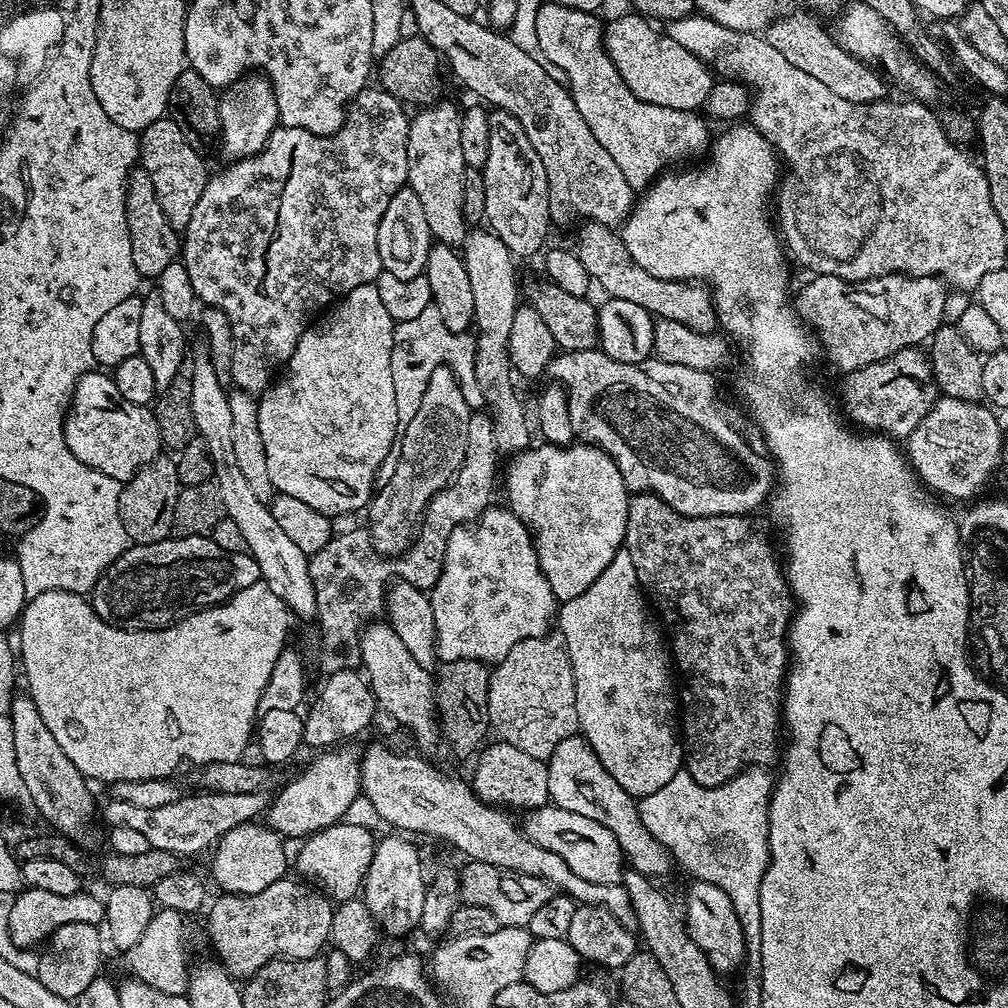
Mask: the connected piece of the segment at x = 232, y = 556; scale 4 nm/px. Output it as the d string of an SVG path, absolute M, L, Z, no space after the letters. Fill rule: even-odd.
M181 536L169 538L162 542L154 542L153 544L132 544L125 548L119 558L114 561L104 573L103 577L97 582L96 587L90 593L90 603L95 612L101 616L107 624L114 624L118 628L126 628L138 632L151 632L157 628L169 628L171 624L177 624L180 620L185 620L190 614L200 612L204 608L211 608L213 604L221 603L233 596L236 592L246 590L246 586L254 586L261 583L260 571L258 570L258 562L247 552L231 552L230 550L222 550L222 546L218 546L218 542L214 542L208 536Z

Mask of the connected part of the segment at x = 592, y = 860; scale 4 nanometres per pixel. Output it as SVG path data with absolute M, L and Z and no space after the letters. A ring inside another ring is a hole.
M555 806L533 808L522 820L526 835L538 842L546 850L554 850L578 878L586 878L586 882L599 884L619 884L622 880L622 869L626 857L620 849L618 838L602 822L594 822L594 818L585 818L583 814L573 814L570 810L562 810Z

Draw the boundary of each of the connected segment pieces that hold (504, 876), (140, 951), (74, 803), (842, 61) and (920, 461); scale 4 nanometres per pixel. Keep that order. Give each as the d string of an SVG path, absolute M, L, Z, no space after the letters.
M468 860L465 865L458 872L459 899L470 906L486 906L486 910L490 910L490 914L494 914L505 928L522 928L528 925L530 918L534 918L536 911L545 902L550 902L554 894L551 884L530 874L506 870L477 860Z
M169 908L156 910L146 926L145 933L134 946L123 953L124 964L128 967L127 975L134 980L141 980L154 990L162 990L167 996L183 996L188 991L188 924L185 913Z
M16 694L12 697L12 725L14 726L14 758L18 758L18 771L22 773L22 783L30 790L32 808L40 811L44 820L53 824L55 831L68 837L73 844L85 846L92 840L92 815L97 815L98 804L92 797L89 781L66 758L62 746L50 734L46 727L46 718L38 714L34 698L27 694Z
M796 10L786 16L781 15L768 26L764 37L774 50L777 50L786 62L806 74L813 75L818 82L824 83L834 94L841 95L848 102L871 104L876 100L885 99L888 84L883 75L871 65L854 59L836 42L829 31L827 33L823 30L809 11L803 11Z
M941 395L936 401L936 405L930 410L930 414L926 414L926 418L922 418L922 422L918 422L918 426L914 426L914 430L906 437L906 455L909 464L912 465L912 469L920 477L921 481L929 489L935 490L937 488L940 492L949 492L952 496L972 496L975 492L980 492L984 488L984 483L995 474L996 468L1001 467L1000 455L1006 450L1006 444L1004 444L1004 436L1000 433L1000 424L996 421L997 413L993 411L991 407L985 406L980 402L962 402L958 398L950 398L949 396Z

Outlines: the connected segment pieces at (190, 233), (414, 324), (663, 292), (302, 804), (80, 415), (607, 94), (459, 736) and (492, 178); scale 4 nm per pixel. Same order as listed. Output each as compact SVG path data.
M369 86L352 99L344 116L343 126L333 136L319 136L310 130L278 126L272 131L261 152L244 160L229 163L227 165L229 168L225 172L218 173L217 176L216 173L209 175L206 186L202 190L202 198L198 198L198 206L194 206L194 215L190 217L188 227L182 232L182 259L186 271L190 273L190 283L194 286L197 301L201 305L222 310L222 314L230 318L234 342L230 380L233 380L231 383L243 392L253 394L267 392L274 377L287 365L294 354L296 343L300 341L302 334L313 321L329 306L335 305L341 296L350 294L354 286L371 284L380 277L382 258L378 254L378 222L382 222L382 214L386 214L386 206L390 206L390 198L394 198L394 194L398 194L398 190L405 187L408 182L410 116L404 111L406 111L405 105L390 93L380 86Z
M429 310L418 314L418 318L399 321L392 330L392 349L390 350L390 378L394 378L394 406L398 406L398 429L410 426L410 418L418 410L430 374L441 366L452 369L460 383L462 394L473 410L485 407L482 390L478 390L478 378L474 378L474 358L476 357L475 339L446 330L442 314Z
M584 222L579 225L580 233L576 236L574 251L583 266L589 272L595 287L600 287L605 297L622 302L635 302L642 306L653 317L662 320L682 322L682 326L690 326L695 332L715 333L718 328L718 315L712 299L711 291L703 283L691 280L663 280L654 278L654 274L646 274L634 258L630 258L630 250L626 250L626 242L619 231L607 224Z
M340 746L335 750L324 750L320 756L301 776L296 776L269 803L266 813L266 824L272 832L281 838L300 836L307 838L331 824L344 820L346 810L351 803L361 796L360 758L352 746Z
M104 370L88 372L77 382L64 413L64 433L66 444L78 462L121 482L162 452L155 411L143 404L126 402Z
M544 2L537 12L538 52L566 81L578 112L586 118L590 130L594 130L594 138L602 142L606 154L618 162L618 170L622 170L626 182L630 182L633 190L644 190L669 166L699 161L710 148L708 128L703 115L654 106L632 93L604 49L605 25L602 20L600 24L598 17L555 2Z
M446 660L435 673L436 710L442 736L452 743L452 752L460 760L466 759L472 751L475 753L489 739L488 732L490 736L492 728L488 713L489 675L489 665L482 660Z
M493 111L489 115L490 154L486 154L486 166L483 168L486 186L486 210L484 220L487 227L512 251L513 257L532 256L545 247L544 239L552 224L552 215L548 205L548 179L538 158L538 150L530 146L522 122L509 112Z

